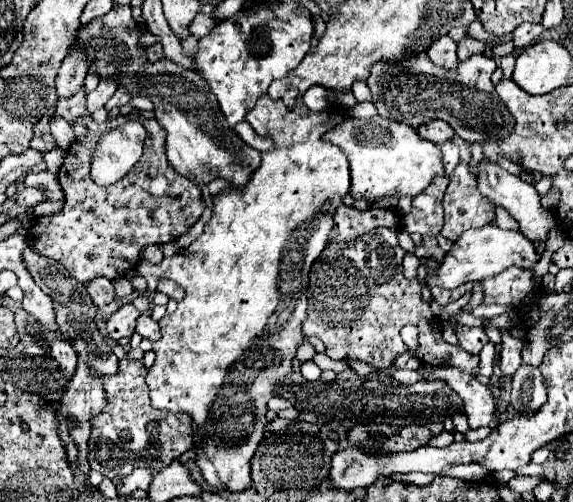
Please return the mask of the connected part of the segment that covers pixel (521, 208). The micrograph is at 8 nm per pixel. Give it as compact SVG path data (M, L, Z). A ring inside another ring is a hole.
M483 159L483 163L479 163L479 175L477 175L477 189L483 197L487 197L493 205L499 205L503 209L509 211L511 217L515 217L523 229L523 235L527 235L529 241L537 243L537 241L545 241L549 229L555 227L555 217L541 207L539 203L539 193L535 191L533 185L525 183L523 179L519 179L517 175L501 169L497 163Z

